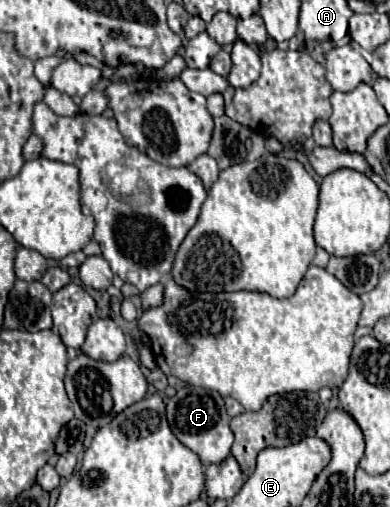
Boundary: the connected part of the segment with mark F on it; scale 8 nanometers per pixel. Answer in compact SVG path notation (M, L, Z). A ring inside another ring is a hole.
M192 385L180 389L172 399L168 399L166 419L168 419L170 429L176 435L176 439L182 445L186 445L188 449L192 449L200 457L202 465L222 463L222 459L226 459L230 455L234 435L230 431L230 417L226 413L224 399L216 391L192 387Z

